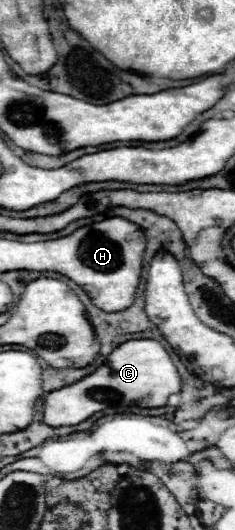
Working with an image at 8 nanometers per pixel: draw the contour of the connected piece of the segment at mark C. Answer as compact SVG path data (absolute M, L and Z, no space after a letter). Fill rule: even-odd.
M132 339L118 345L108 359L90 375L62 389L50 391L44 397L44 423L50 427L78 425L98 411L116 405L138 407L164 407L172 393L182 389L180 375L172 363L168 351L154 339Z

